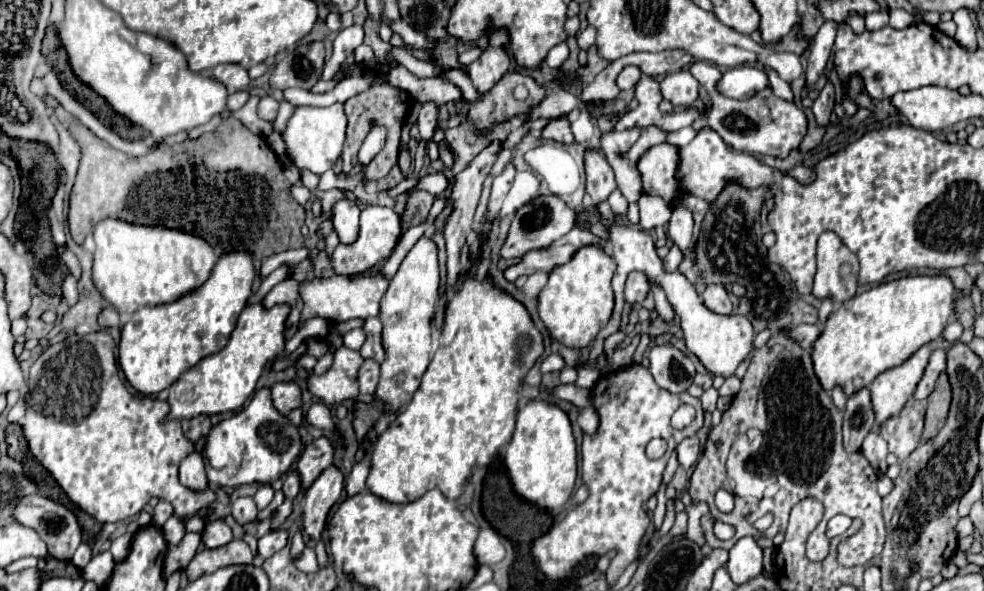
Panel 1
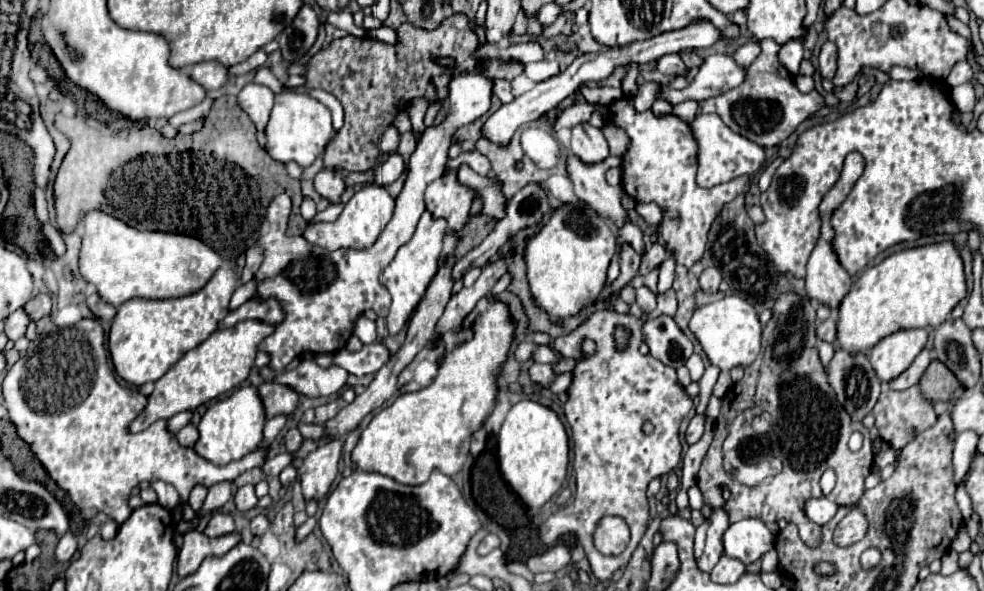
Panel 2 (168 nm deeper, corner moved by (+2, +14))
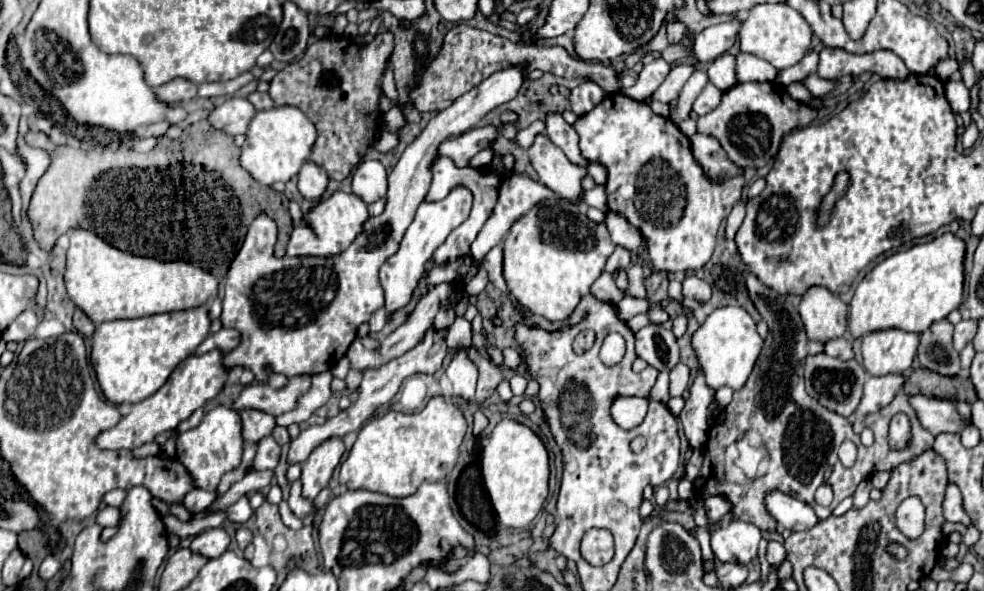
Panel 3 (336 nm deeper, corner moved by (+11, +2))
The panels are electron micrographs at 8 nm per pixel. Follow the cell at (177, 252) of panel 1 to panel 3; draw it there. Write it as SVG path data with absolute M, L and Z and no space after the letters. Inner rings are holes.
M76 228L70 232L66 262L66 290L72 302L86 312L94 324L118 318L142 318L150 314L176 312L206 304L218 292L218 282L206 270L184 260L158 260L134 256L108 246L90 230Z

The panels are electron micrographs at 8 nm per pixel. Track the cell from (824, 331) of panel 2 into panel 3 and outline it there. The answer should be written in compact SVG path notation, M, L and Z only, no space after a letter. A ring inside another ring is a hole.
M832 338L824 344L824 354L828 356L834 356L834 358L840 358L840 360L850 360L854 358L854 352L852 352L852 344L844 338Z

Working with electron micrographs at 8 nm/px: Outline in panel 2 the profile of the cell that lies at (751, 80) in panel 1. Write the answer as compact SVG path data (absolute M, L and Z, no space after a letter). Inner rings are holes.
M713 54L709 56L697 76L691 80L689 88L685 90L671 90L665 86L661 92L663 100L669 100L671 104L679 104L687 98L693 98L697 102L703 102L707 98L713 98L717 94L723 94L735 86L739 86L745 80L745 70L735 64L735 60L727 54Z

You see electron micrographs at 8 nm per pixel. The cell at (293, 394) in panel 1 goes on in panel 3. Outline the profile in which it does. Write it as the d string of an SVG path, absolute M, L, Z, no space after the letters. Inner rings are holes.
M242 410L242 436L246 442L258 442L260 438L272 434L276 426L276 416L264 414L262 410Z

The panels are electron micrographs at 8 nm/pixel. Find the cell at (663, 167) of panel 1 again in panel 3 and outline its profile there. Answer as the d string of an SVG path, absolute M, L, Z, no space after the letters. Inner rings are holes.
M622 92L608 94L594 110L580 116L574 128L580 134L582 154L590 162L604 164L608 170L608 208L616 214L622 214L642 232L642 236L648 238L648 254L652 258L654 270L682 274L702 268L712 256L720 222L740 202L744 178L736 176L724 184L712 184L704 176L702 166L694 160L688 136L682 134L682 130L670 118L654 114L646 102L622 96Z

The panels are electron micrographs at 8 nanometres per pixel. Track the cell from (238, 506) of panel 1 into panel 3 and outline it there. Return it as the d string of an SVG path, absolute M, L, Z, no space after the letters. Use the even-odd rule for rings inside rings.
M242 496L236 504L232 504L232 506L226 510L226 514L228 514L228 518L230 518L232 522L244 524L244 522L252 516L252 508L250 508L250 504L248 504L248 498Z

